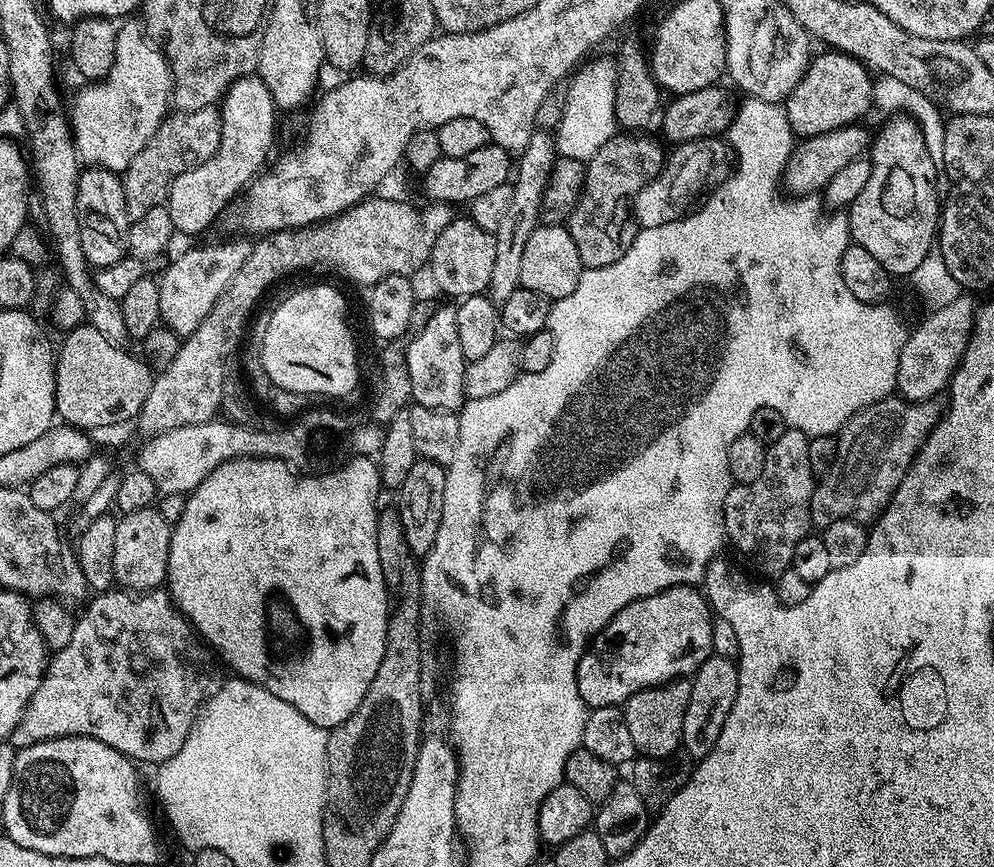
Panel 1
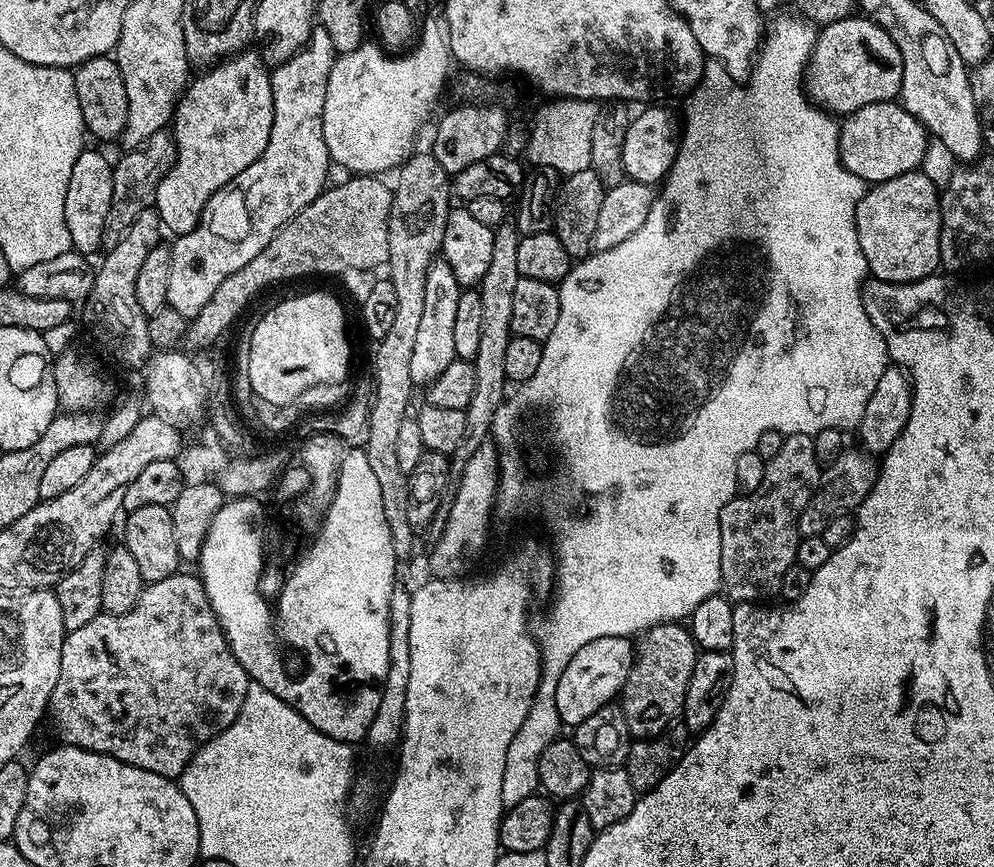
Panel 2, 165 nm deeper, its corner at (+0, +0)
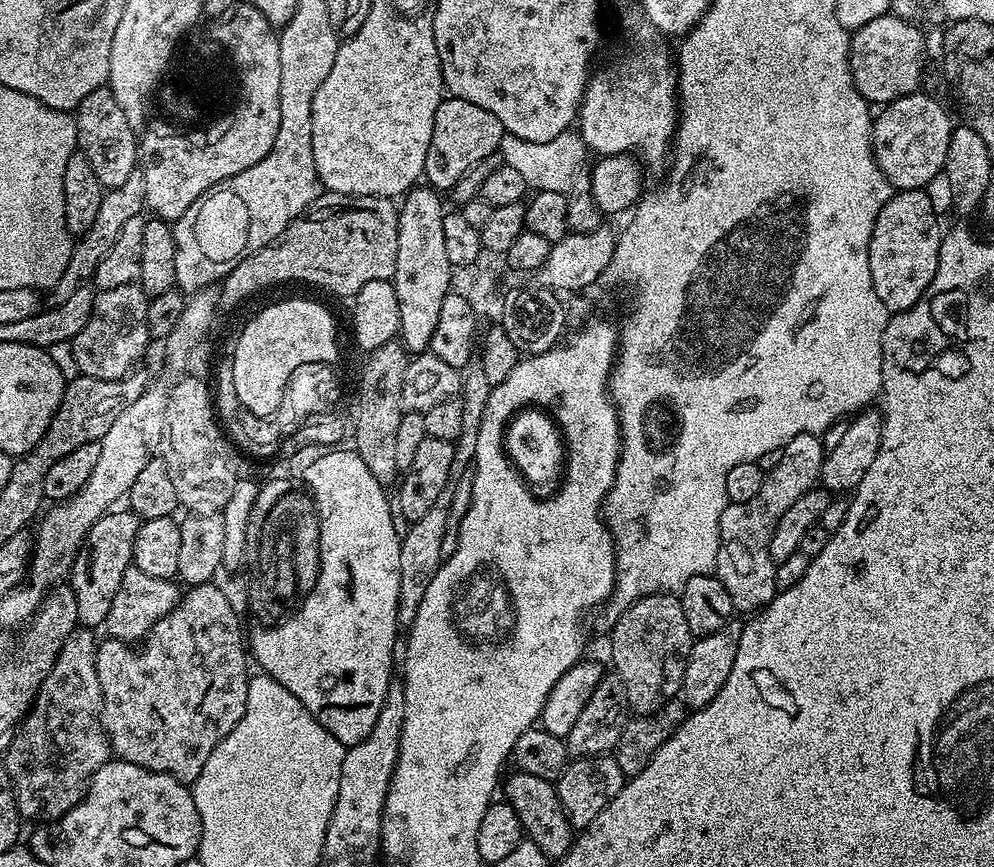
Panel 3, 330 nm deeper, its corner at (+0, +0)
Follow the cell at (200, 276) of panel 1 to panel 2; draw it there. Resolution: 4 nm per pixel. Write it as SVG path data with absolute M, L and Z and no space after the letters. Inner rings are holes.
M313 27L308 43L286 62L275 65L271 69L272 97L274 98L274 122L270 126L270 142L266 142L266 150L254 162L254 166L246 166L238 178L234 178L222 190L218 190L204 207L196 228L184 236L176 236L172 245L172 261L170 262L170 290L167 307L178 310L178 314L189 318L196 316L214 298L214 290L234 274L234 270L242 270L254 254L258 254L275 238L276 233L288 221L293 220L310 202L314 202L324 191L328 180L328 147L324 141L322 130L322 114L326 106L326 82L330 78L330 70L337 58L336 47L330 42L330 34L322 27Z

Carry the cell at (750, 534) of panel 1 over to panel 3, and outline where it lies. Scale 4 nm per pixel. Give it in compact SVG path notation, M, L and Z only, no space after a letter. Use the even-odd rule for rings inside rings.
M803 432L782 446L778 466L765 472L762 487L750 502L729 502L720 515L720 549L715 576L730 594L730 602L737 613L759 613L777 594L776 566L770 554L770 538L778 526L778 518L802 498L802 494L817 487L826 455L824 441L815 432Z

